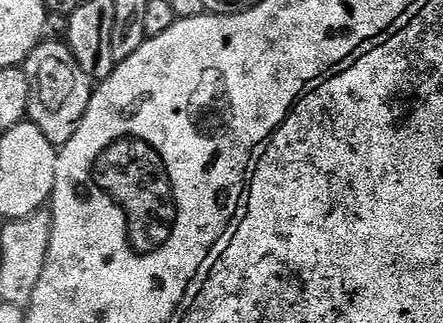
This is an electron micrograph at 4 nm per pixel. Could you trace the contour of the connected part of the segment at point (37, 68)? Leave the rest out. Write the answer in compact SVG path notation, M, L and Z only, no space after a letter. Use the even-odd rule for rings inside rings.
M65 42L38 44L36 50L25 59L23 67L27 74L27 82L31 86L28 119L49 140L68 140L73 135L73 130L79 126L91 102L94 81L90 80L87 74L83 74L75 54Z

